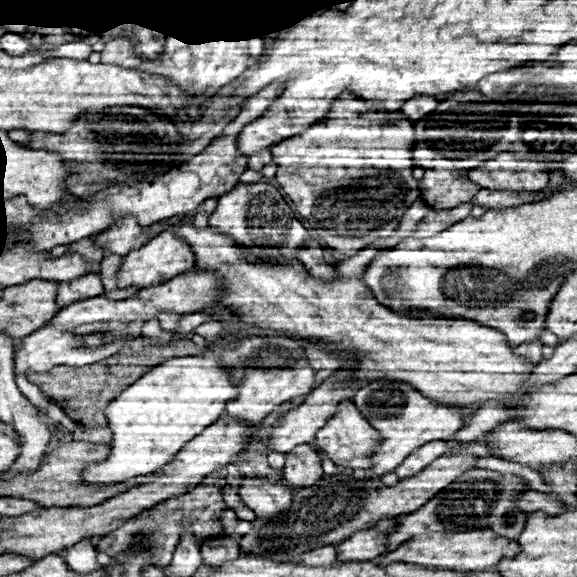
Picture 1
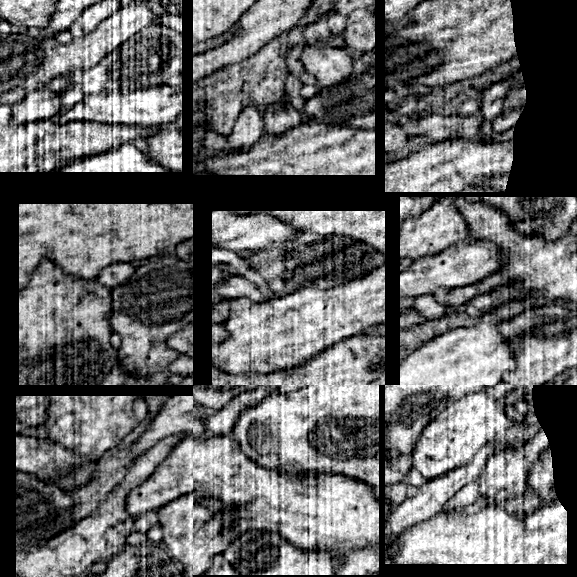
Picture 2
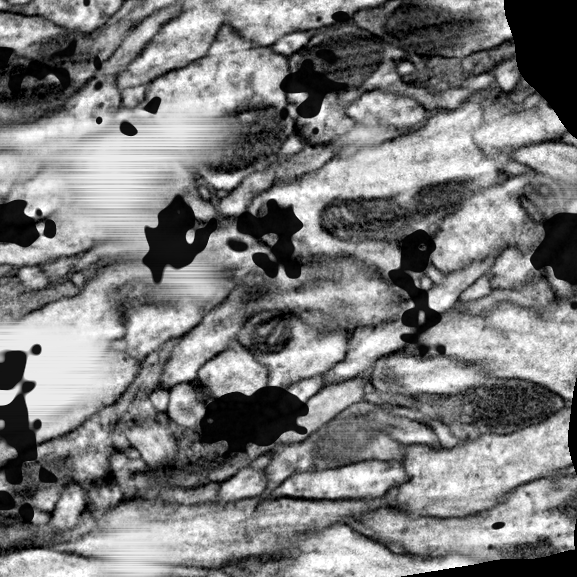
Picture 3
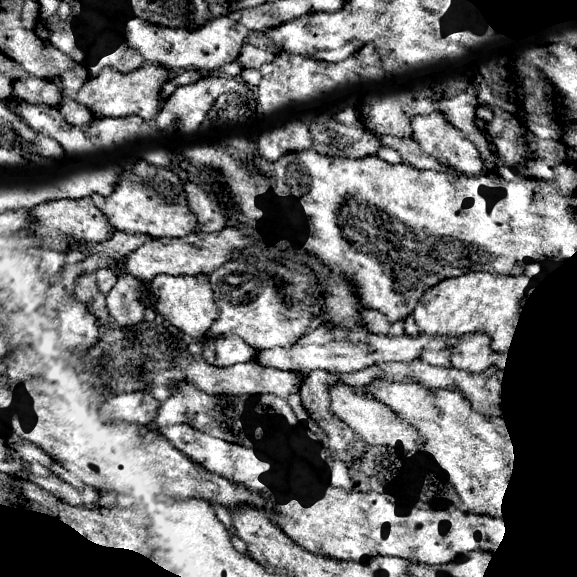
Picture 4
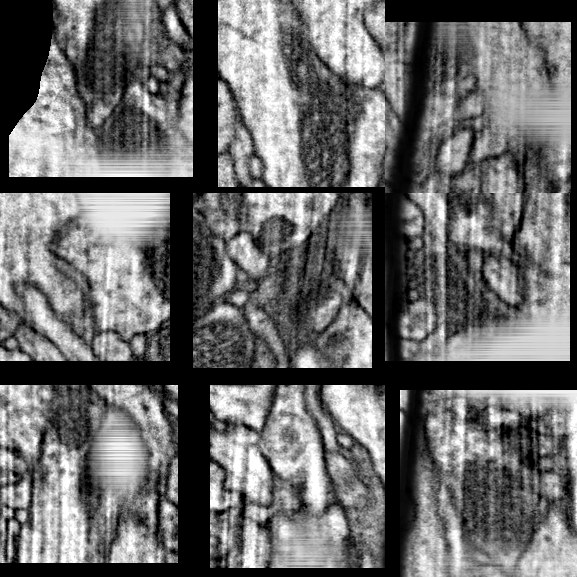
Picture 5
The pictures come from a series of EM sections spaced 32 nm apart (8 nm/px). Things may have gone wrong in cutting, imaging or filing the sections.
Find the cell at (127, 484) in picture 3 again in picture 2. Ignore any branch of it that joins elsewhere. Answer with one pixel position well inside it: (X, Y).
(293, 85)

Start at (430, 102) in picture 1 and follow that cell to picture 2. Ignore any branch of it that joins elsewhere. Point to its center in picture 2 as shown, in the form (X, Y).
(118, 273)

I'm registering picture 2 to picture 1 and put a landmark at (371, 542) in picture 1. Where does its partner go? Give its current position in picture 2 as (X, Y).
(47, 101)

